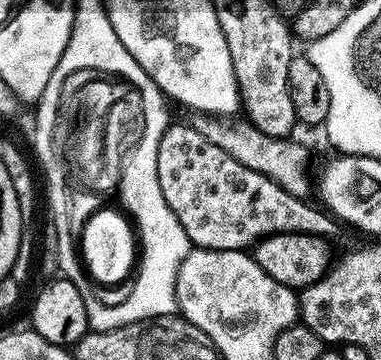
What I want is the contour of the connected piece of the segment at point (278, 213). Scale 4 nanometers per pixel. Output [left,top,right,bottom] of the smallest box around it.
[157,125,327,251]

